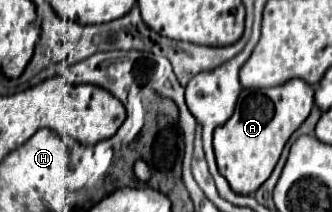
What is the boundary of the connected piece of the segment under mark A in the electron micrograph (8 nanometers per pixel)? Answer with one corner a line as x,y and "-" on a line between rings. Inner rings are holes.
290,79
270,89
240,93
234,115
214,131
216,165
234,193
252,195
270,177
286,141
304,123
312,107
314,89
302,79

